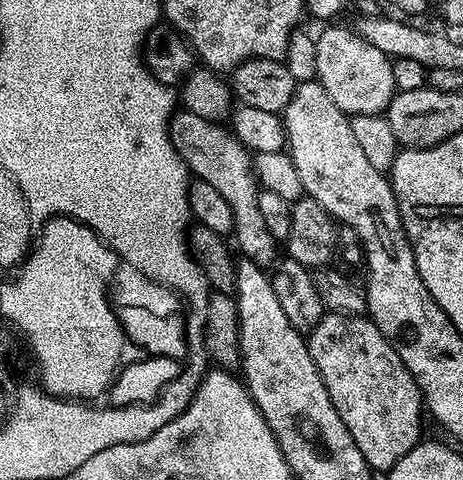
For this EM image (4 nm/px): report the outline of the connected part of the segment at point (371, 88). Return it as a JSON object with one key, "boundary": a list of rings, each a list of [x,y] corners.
{"boundary":[[[328,24],[323,34],[314,38],[313,77],[348,115],[383,113],[397,90],[393,83],[392,58],[387,57],[373,43],[369,43],[350,28]]]}

